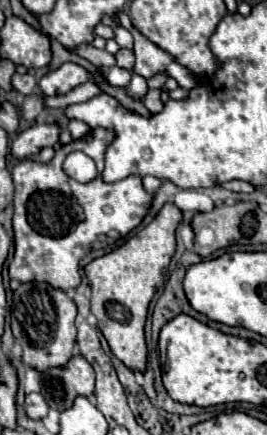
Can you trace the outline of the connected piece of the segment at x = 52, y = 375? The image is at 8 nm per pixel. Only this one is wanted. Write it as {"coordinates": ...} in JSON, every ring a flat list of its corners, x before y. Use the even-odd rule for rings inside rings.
{"coordinates":[[75,355,67,365,45,369,41,373,41,395,51,409,71,407,77,395,89,397,95,389,95,371,83,355]]}

